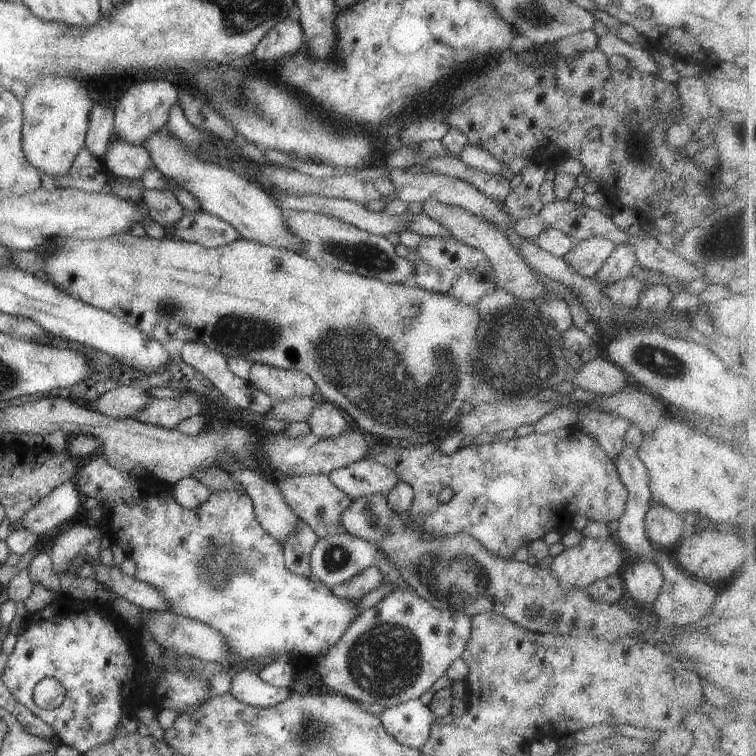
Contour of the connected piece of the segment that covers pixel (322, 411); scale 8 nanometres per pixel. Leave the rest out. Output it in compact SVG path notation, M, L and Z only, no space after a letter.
M319 400L307 421L311 432L322 438L336 438L342 432L353 428L343 411L331 402Z

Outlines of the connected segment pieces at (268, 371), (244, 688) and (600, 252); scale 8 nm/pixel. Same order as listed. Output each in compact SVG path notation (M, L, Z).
M260 362L250 366L248 380L274 400L288 400L292 396L312 397L315 395L316 383L308 374L296 370L274 368Z
M243 670L233 676L228 693L237 698L238 702L266 708L284 702L291 690L272 686L259 673Z
M594 236L573 244L570 251L562 258L582 278L594 278L596 271L602 268L615 248L616 245L611 240L602 238L602 236Z

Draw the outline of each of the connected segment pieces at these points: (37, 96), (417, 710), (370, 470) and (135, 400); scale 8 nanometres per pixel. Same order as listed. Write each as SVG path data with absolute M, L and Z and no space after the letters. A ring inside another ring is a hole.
M46 75L28 86L22 100L22 148L28 162L43 174L64 176L85 147L88 118L94 102L80 78Z
M419 698L385 708L379 717L384 728L400 744L416 750L422 748L428 740L432 721L435 719L432 710Z
M370 456L328 472L328 478L334 482L336 488L353 499L368 494L387 496L399 480L394 470L381 465Z
M118 386L118 388L114 388L114 390L110 390L97 398L94 410L96 407L98 412L102 412L102 414L106 414L106 416L111 416L112 418L133 417L138 410L146 408L152 400L153 397L148 396L148 390L144 390L144 388L134 388L134 386Z

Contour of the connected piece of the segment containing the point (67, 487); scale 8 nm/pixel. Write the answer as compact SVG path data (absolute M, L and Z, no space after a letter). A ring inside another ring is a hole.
M73 479L63 482L39 500L34 508L25 510L20 520L14 522L14 527L26 528L43 536L68 522L78 512L83 501L84 497Z

